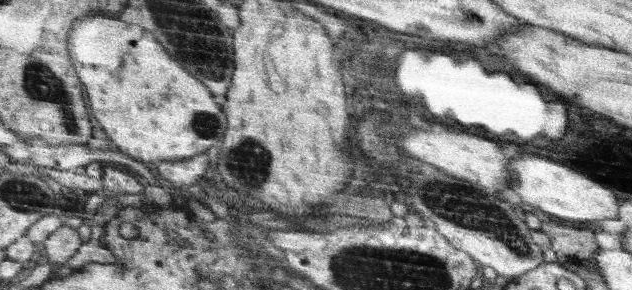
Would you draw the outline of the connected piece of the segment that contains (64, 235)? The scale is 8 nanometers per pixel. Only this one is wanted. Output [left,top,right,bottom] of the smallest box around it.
[44,224,82,267]

